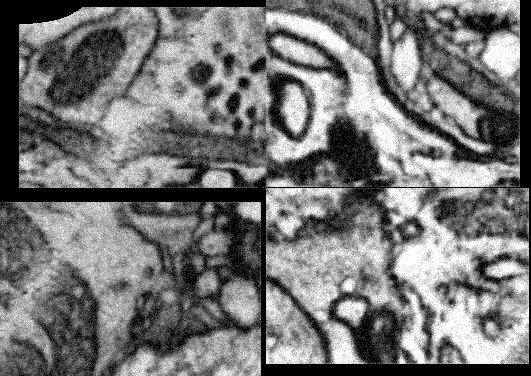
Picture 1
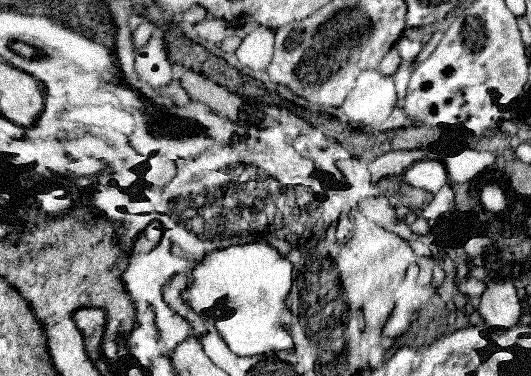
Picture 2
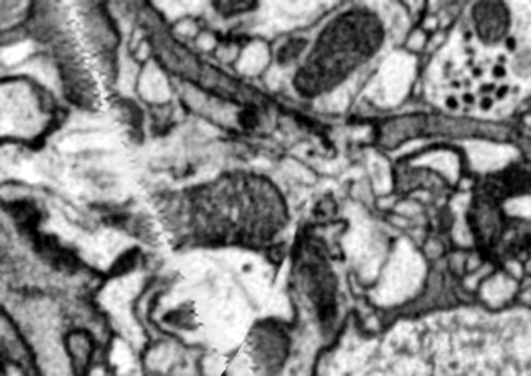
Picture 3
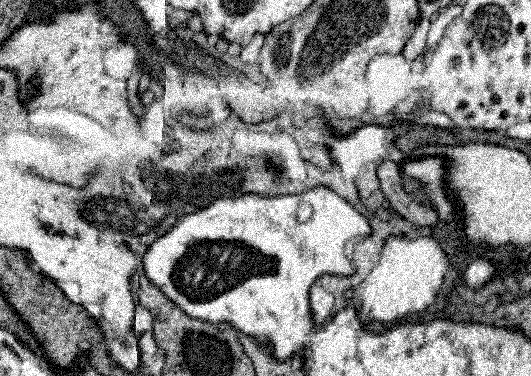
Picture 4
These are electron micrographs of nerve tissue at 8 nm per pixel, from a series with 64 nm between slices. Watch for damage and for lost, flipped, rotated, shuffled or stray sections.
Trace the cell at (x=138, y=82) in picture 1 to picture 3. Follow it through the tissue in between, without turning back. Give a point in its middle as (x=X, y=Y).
(x=417, y=41)

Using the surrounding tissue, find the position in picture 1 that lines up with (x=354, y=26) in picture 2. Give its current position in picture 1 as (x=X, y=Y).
(x=110, y=45)

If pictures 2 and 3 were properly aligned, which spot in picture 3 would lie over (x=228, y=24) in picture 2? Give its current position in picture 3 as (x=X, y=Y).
(x=222, y=32)

